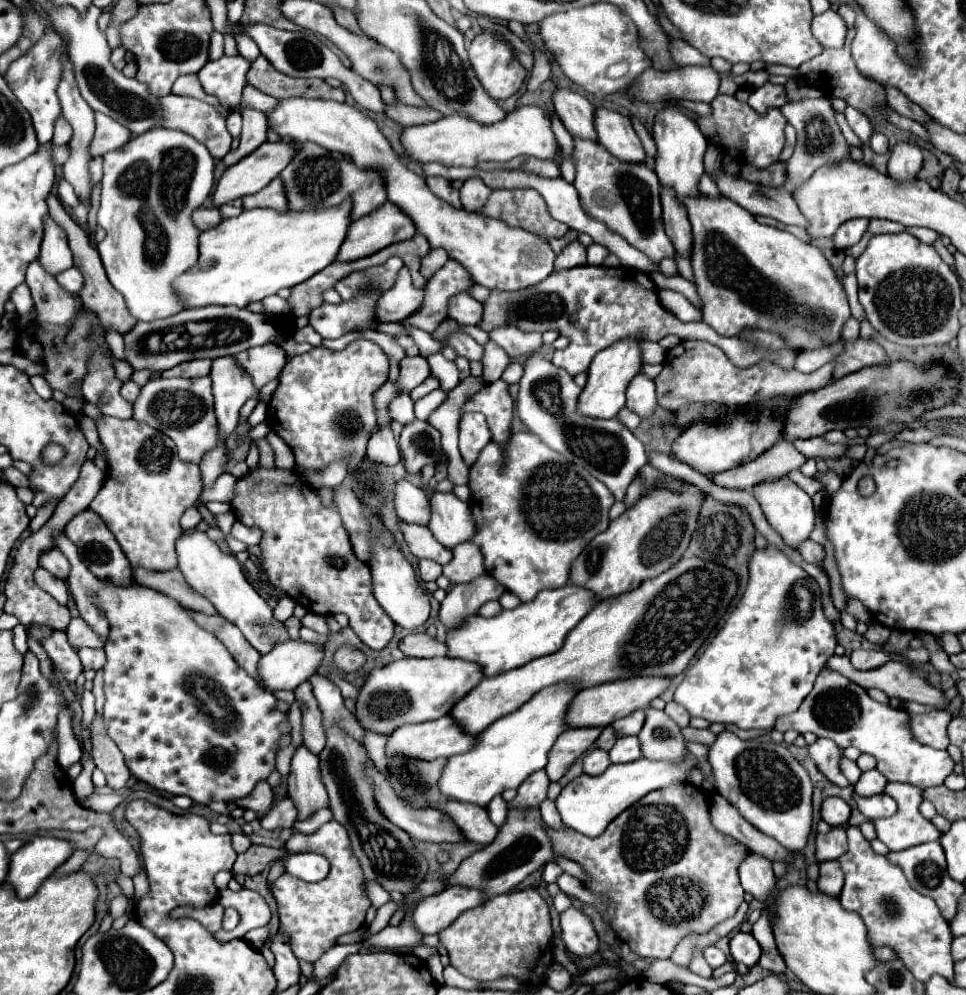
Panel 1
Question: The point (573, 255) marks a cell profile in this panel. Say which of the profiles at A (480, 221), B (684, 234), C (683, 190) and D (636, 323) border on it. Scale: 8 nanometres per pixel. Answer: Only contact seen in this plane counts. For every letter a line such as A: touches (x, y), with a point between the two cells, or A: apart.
A: touches (554, 261)
B: apart
C: apart
D: touches (569, 268)

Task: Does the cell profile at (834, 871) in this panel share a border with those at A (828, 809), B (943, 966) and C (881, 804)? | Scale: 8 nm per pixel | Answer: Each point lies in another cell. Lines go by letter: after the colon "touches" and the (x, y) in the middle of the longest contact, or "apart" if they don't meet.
A: apart
B: touches (843, 876)
C: apart

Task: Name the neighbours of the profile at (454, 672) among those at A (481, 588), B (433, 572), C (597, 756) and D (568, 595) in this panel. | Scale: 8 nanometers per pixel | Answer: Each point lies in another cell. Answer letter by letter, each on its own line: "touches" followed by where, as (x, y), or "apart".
A: apart
B: apart
C: apart
D: touches (467, 661)

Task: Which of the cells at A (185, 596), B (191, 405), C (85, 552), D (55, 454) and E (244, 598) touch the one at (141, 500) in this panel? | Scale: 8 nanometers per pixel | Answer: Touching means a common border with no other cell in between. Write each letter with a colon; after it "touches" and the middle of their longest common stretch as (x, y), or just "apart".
A: touches (154, 570)
B: touches (169, 438)
C: touches (113, 536)
D: apart
E: touches (175, 551)

